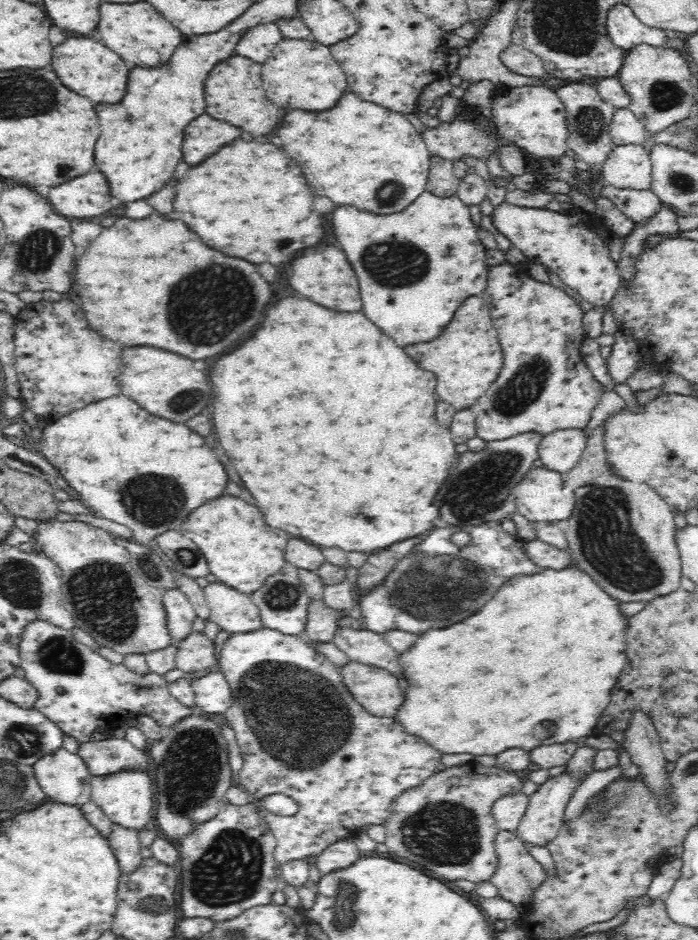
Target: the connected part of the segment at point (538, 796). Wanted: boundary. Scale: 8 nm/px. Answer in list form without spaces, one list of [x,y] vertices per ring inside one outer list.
[[[561,773],[550,777],[546,782],[541,784],[538,790],[529,796],[526,812],[522,816],[522,820],[519,822],[517,829],[514,831],[515,835],[522,842],[530,844],[530,846],[538,846],[538,848],[547,847],[562,829],[565,806],[573,795],[574,789],[582,780],[584,778],[575,780],[569,774]]]

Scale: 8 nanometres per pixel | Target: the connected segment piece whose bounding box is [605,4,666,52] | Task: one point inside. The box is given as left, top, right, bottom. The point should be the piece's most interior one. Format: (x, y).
(625, 30)

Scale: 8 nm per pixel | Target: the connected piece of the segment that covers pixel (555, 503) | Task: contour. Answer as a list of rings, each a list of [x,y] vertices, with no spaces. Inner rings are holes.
[[[545,466],[528,472],[522,478],[522,482],[510,490],[510,494],[514,496],[516,512],[530,522],[548,524],[558,520],[567,520],[574,510],[574,489],[566,486],[563,473],[547,469]]]

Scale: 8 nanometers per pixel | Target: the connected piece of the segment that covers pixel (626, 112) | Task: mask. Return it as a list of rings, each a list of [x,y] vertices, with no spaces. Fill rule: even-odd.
[[[615,107],[609,131],[615,145],[642,145],[648,135],[646,127],[638,116],[630,109],[622,107]]]

